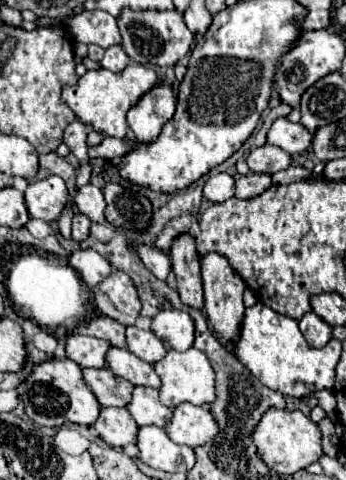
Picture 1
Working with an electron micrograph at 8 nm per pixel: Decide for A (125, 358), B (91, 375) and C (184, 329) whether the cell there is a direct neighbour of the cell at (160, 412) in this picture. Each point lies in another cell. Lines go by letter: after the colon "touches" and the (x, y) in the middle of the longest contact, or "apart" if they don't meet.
A: touches (146, 385)
B: touches (130, 396)
C: apart

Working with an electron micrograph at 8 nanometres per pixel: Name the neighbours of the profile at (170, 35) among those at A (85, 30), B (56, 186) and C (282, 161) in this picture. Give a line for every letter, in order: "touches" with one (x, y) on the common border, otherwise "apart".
A: touches (118, 30)
B: apart
C: apart

